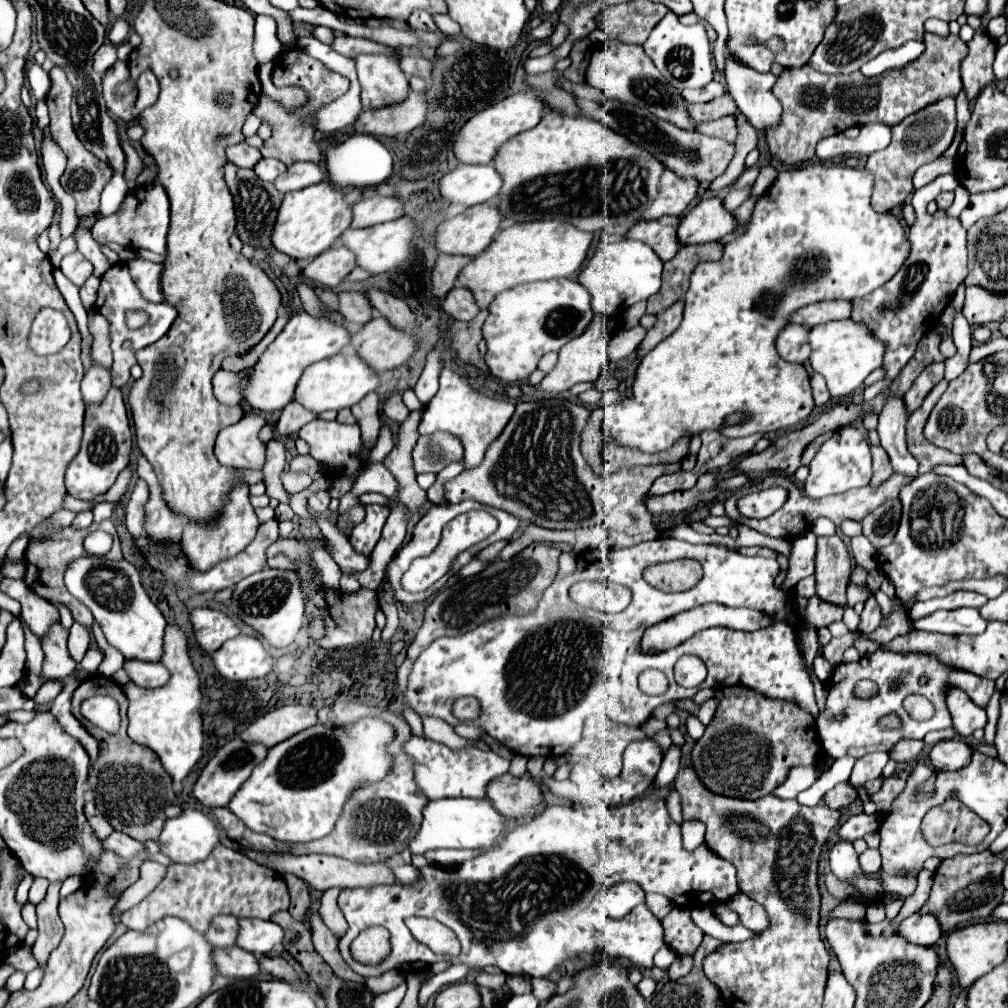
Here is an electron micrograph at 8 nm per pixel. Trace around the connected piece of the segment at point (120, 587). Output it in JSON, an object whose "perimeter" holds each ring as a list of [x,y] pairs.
{"perimeter":[[[83,556],[67,566],[65,586],[81,604],[91,610],[107,642],[115,646],[127,660],[161,660],[165,618],[147,596],[141,584],[141,574],[133,564],[129,564],[127,560],[113,562],[99,556]]]}

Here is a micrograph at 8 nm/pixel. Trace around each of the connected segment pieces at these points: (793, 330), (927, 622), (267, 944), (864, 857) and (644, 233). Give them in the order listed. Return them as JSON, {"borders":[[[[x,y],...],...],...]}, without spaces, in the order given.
{"borders":[[[[789,324],[781,330],[777,338],[777,352],[783,360],[787,362],[797,362],[805,364],[811,356],[811,346],[809,346],[809,328],[801,324]]],[[[957,608],[955,612],[933,612],[923,620],[915,620],[913,626],[925,632],[941,634],[981,634],[987,628],[987,620],[975,608]]],[[[243,918],[239,924],[237,946],[255,956],[265,956],[275,946],[283,944],[283,934],[283,928],[271,920]]],[[[867,848],[861,856],[859,856],[861,868],[865,872],[877,872],[881,868],[881,852],[877,848]]],[[[665,216],[659,220],[639,222],[639,224],[635,224],[635,228],[631,228],[631,232],[627,232],[627,238],[645,242],[647,246],[653,248],[653,252],[663,262],[669,262],[683,246],[681,240],[677,238],[679,222],[681,220],[677,216]]]]}

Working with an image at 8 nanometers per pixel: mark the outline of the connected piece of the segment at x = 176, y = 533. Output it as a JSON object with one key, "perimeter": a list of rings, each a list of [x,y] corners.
{"perimeter":[[[141,454],[137,456],[137,474],[149,486],[149,500],[145,504],[145,524],[143,524],[147,538],[153,542],[179,542],[185,522],[179,520],[179,516],[175,516],[167,508],[167,504],[163,504],[157,476],[151,464]]]}

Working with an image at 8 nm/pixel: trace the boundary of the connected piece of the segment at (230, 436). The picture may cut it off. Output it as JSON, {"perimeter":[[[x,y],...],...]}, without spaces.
{"perimeter":[[[249,412],[233,426],[219,432],[215,442],[215,456],[223,466],[235,468],[263,468],[265,442],[259,438],[259,430],[267,420],[259,412]]]}

